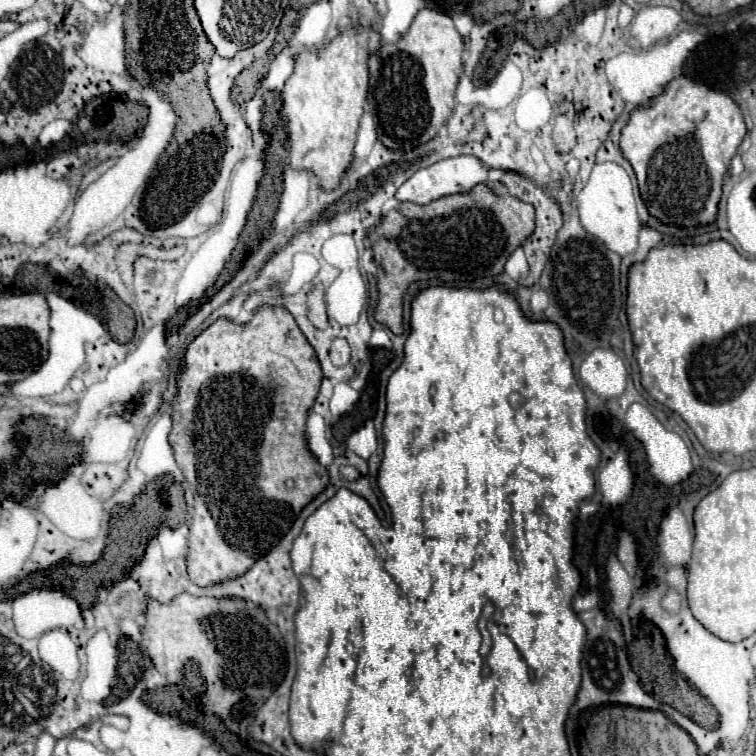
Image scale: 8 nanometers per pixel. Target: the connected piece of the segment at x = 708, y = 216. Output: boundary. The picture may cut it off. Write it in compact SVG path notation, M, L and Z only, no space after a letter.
M680 76L672 80L660 96L654 98L650 108L638 108L632 112L630 122L622 130L620 150L636 172L640 196L650 216L668 226L696 228L702 224L712 224L716 220L724 176L744 136L744 116L738 104L734 104L726 92L712 90L700 82L694 82L692 78Z

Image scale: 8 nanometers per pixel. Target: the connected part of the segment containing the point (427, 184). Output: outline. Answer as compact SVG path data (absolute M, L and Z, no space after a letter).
M456 156L456 158L446 158L440 160L428 168L416 170L396 192L396 198L400 202L414 202L414 204L430 204L442 196L450 196L450 194L466 194L470 192L474 186L478 184L486 184L488 182L488 168L482 160L478 160L476 156Z

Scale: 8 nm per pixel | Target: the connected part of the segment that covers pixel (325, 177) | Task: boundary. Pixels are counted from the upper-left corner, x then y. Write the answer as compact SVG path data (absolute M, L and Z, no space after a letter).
M348 28L346 32L340 32L324 50L318 50L314 54L302 52L300 58L296 58L296 66L292 76L286 80L286 86L282 90L282 108L280 116L286 122L286 156L288 156L288 166L296 170L306 170L314 172L320 180L320 186L324 190L334 190L346 172L350 160L352 160L352 150L356 144L356 132L360 126L360 118L364 112L364 102L368 94L368 56L380 48L380 36L370 30L352 30Z

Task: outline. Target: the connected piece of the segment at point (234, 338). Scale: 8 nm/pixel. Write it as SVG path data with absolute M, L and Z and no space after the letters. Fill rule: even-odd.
M264 306L254 314L254 318L248 324L242 324L242 326L234 324L226 318L218 318L188 346L186 356L184 356L184 372L178 376L178 402L172 410L174 426L170 432L170 442L174 448L176 462L178 462L180 470L184 472L188 484L192 486L190 490L194 494L194 512L190 518L190 536L188 536L188 546L190 546L188 576L194 584L214 586L214 584L220 584L220 582L226 582L226 580L246 574L258 558L266 556L282 540L282 536L290 530L294 518L298 518L298 514L302 512L302 508L308 506L320 492L326 490L326 486L330 482L328 470L324 466L320 466L320 462L310 454L310 450L306 448L306 438L304 438L306 416L308 416L308 410L312 408L316 394L320 390L320 380L322 380L322 370L320 370L318 358L314 354L314 348L308 344L308 340L296 326L292 314L284 308ZM282 504L288 504L294 510L294 514L284 514Z

